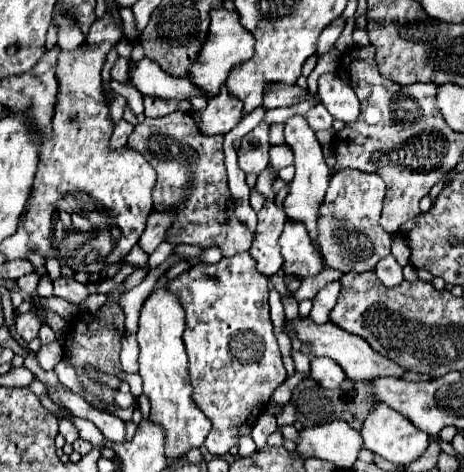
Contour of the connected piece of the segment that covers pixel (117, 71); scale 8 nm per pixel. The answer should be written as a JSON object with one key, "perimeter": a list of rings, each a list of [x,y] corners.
{"perimeter":[[[119,58],[119,60],[115,62],[115,66],[113,66],[113,70],[111,70],[111,78],[113,78],[115,82],[121,82],[121,84],[129,82],[129,74],[127,74],[127,60],[125,60],[125,58]]]}

